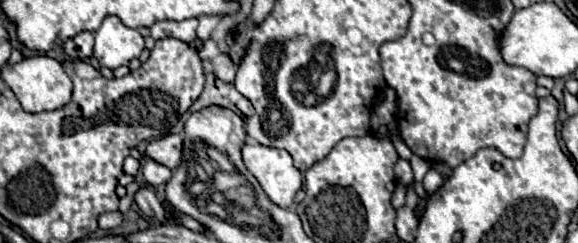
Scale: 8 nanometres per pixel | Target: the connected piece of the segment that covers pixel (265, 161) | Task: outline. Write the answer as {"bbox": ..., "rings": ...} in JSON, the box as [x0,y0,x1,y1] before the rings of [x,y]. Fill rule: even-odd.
{"bbox":[242,140,302,208],"rings":[[[248,140],[242,148],[242,160],[274,204],[282,208],[292,204],[294,194],[302,188],[302,174],[294,168],[286,150],[266,148]]]}

